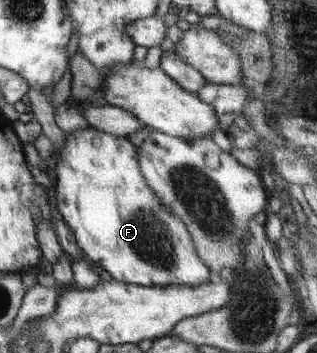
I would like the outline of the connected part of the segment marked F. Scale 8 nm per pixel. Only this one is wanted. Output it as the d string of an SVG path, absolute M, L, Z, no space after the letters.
M82 128L68 132L65 137L64 145L59 151L60 162L56 165L56 183L54 183L53 193L56 195L56 209L62 215L65 224L72 229L78 247L84 251L85 255L94 261L94 264L101 266L110 273L116 281L123 281L125 284L143 285L143 286L169 286L169 285L184 285L184 286L199 286L204 283L211 282L211 269L198 255L194 242L191 238L191 232L187 229L183 218L179 218L171 212L168 206L162 205L157 198L156 192L147 184L147 179L144 178L143 171L139 167L139 150L130 139L126 136L117 136L108 132L100 131L94 128Z

